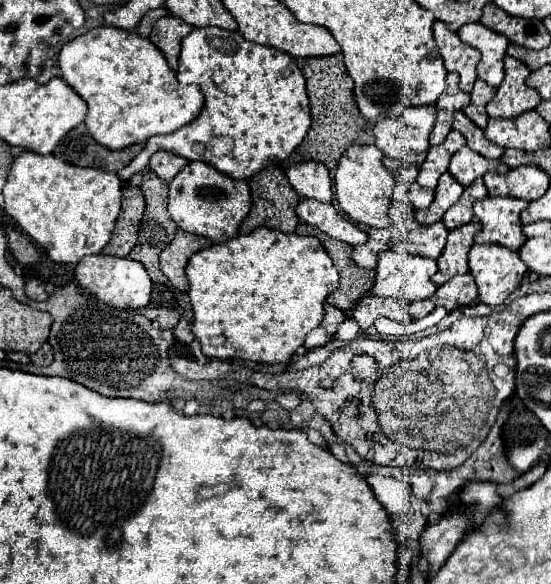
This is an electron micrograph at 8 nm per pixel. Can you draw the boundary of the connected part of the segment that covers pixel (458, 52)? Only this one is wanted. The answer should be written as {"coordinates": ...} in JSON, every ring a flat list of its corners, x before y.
{"coordinates":[[435,21,433,33,435,33,437,47,441,51,441,57,445,61,445,69,447,71,457,71,461,75,461,81,459,81,461,91,471,93,473,83,477,79,475,67,477,67,477,63,481,59,481,53,475,47,465,45,459,39,459,35,449,31,445,27,445,23,441,23,441,21]]}

